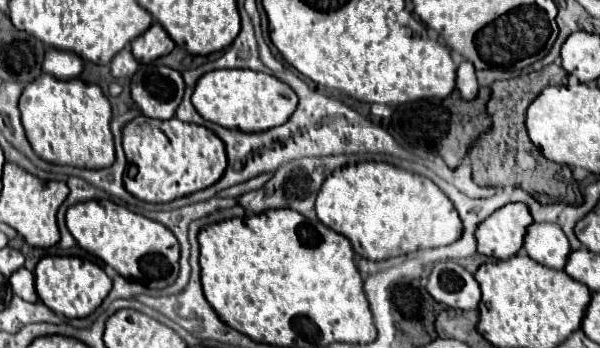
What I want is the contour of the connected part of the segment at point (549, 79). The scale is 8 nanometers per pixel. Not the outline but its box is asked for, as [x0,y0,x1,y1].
[469,63,583,205]

